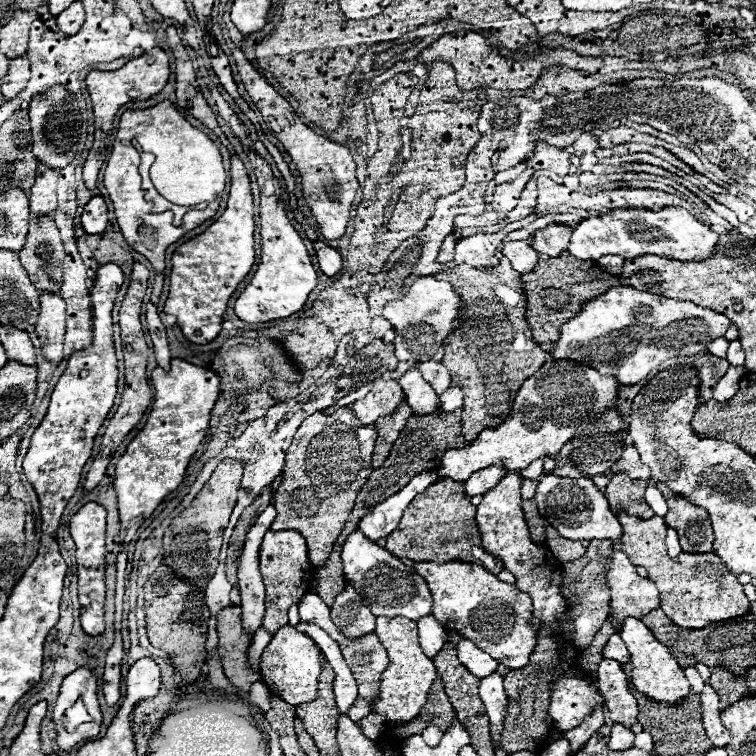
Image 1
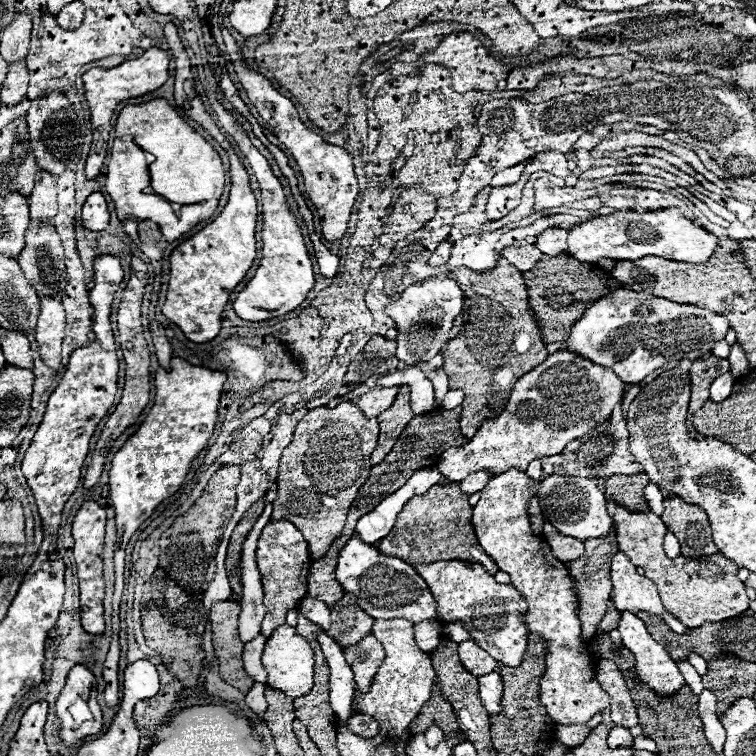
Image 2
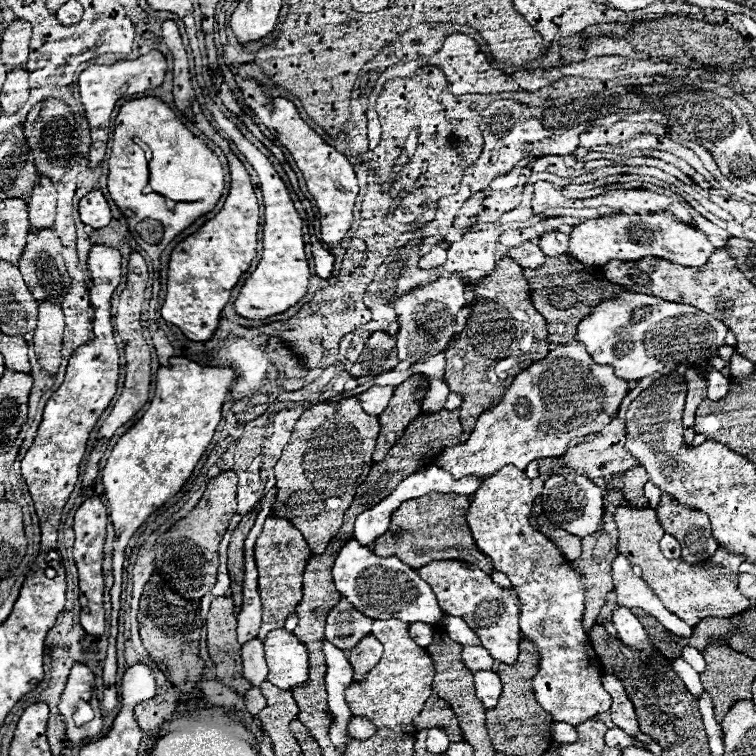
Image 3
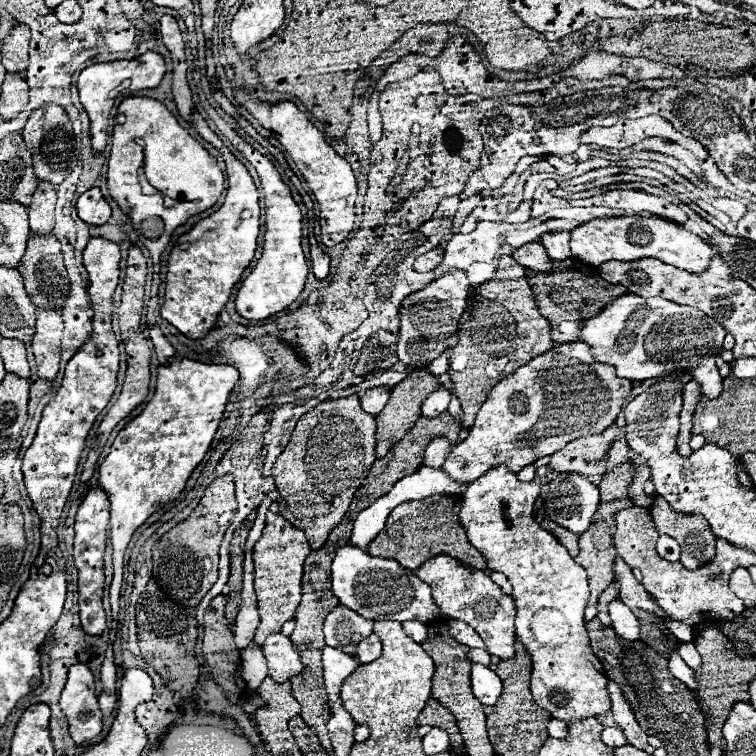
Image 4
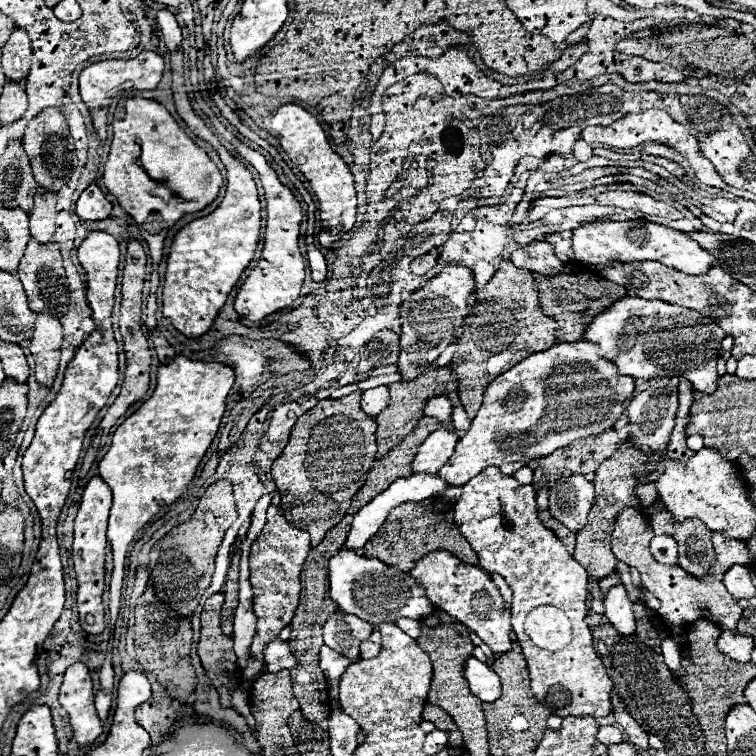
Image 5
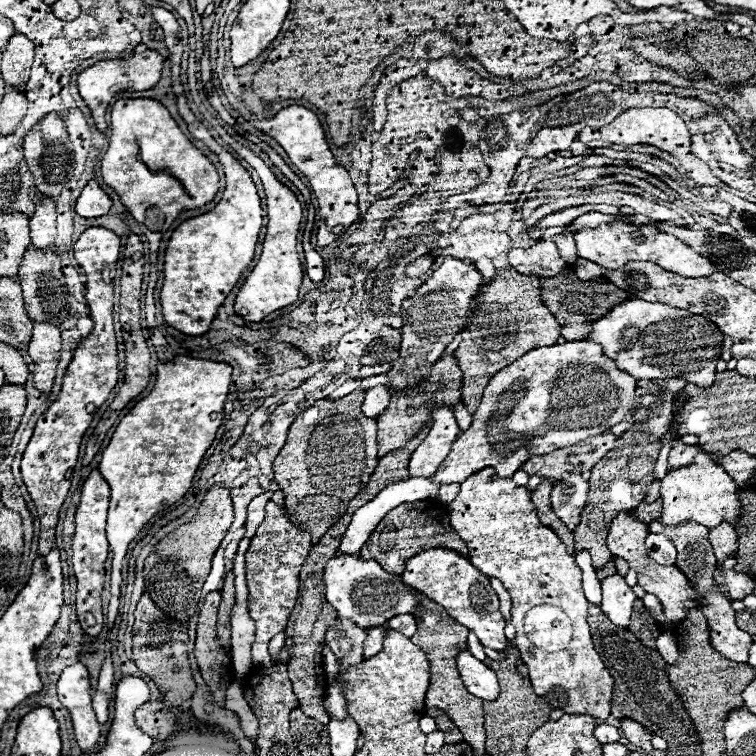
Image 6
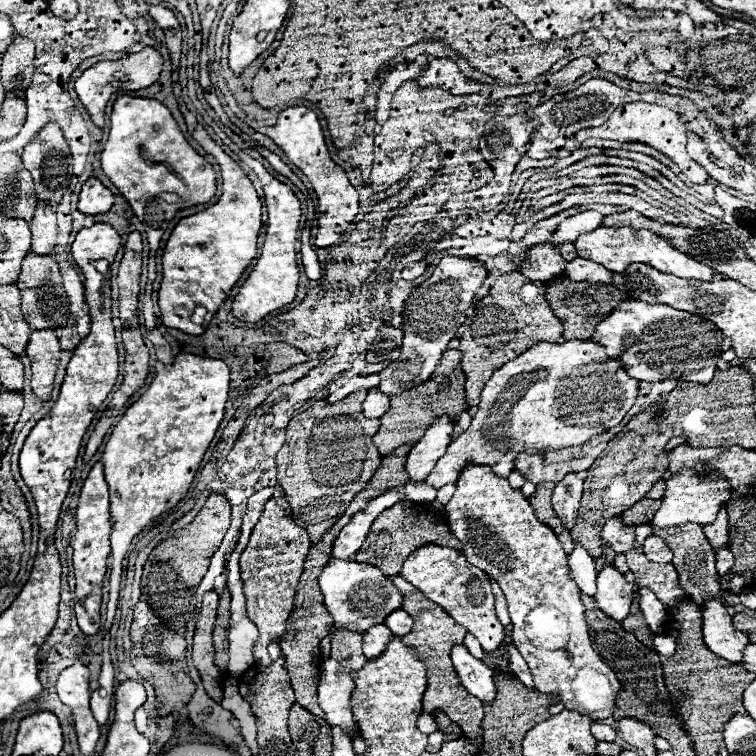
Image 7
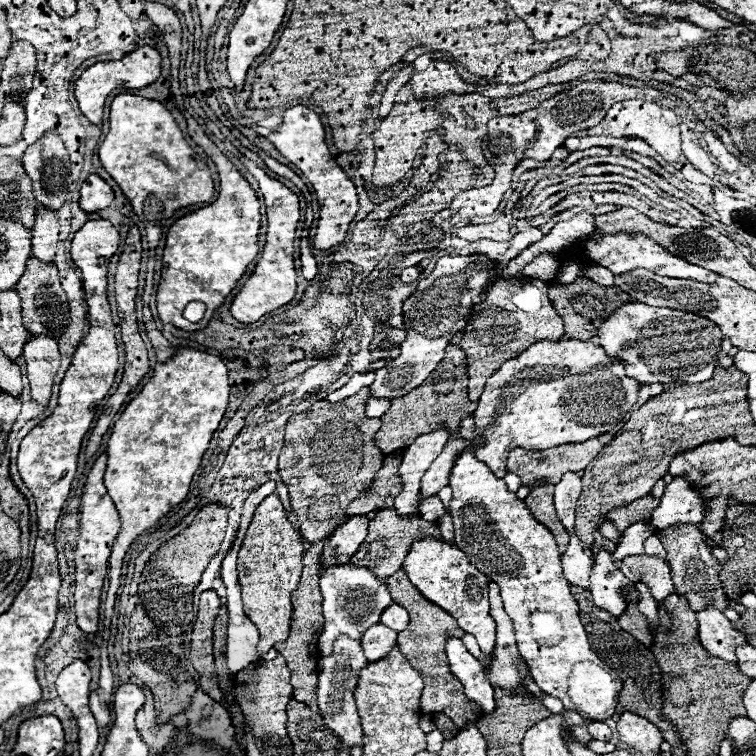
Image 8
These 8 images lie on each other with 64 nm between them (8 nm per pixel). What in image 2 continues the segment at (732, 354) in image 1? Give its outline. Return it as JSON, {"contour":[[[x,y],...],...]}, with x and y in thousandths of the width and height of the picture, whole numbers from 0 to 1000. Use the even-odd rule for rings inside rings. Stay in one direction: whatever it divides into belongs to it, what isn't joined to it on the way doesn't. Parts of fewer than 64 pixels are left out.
{"contour":[[[968,455],[968,463],[966,463],[966,471],[963,471],[963,479],[968,484],[968,495],[971,497],[987,497],[987,492],[992,492],[992,484],[989,484],[989,476],[981,466],[981,460],[976,455]]]}

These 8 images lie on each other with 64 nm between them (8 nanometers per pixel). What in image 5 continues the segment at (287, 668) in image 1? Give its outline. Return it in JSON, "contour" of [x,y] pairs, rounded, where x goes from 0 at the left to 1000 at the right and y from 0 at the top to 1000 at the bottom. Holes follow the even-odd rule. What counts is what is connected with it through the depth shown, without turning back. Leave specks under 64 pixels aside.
{"contour":[[[357,847],[354,857],[352,857],[352,886],[354,889],[368,889],[373,884],[384,886],[386,881],[392,881],[392,870],[386,868],[384,857],[378,849],[370,849],[370,847]]]}

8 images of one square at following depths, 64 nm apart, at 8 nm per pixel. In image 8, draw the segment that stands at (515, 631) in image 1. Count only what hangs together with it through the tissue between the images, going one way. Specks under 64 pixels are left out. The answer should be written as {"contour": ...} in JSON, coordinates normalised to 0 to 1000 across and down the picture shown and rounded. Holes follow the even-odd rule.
{"contour":[[[574,709],[558,712],[545,717],[542,730],[534,741],[537,759],[542,770],[574,799],[587,804],[595,815],[606,820],[606,825],[614,831],[614,836],[627,839],[635,860],[640,865],[648,865],[656,852],[656,828],[653,820],[648,817],[648,799],[646,799],[646,765],[630,754],[622,741],[595,720],[587,720],[577,714]]]}

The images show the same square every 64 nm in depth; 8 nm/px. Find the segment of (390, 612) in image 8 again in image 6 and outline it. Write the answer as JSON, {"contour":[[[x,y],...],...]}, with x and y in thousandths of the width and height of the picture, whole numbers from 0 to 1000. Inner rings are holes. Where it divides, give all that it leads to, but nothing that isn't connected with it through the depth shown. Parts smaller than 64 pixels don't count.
{"contour":[[[534,812],[534,815],[521,815],[513,820],[513,828],[521,831],[524,836],[532,836],[534,841],[548,841],[550,836],[550,823],[545,812]]]}

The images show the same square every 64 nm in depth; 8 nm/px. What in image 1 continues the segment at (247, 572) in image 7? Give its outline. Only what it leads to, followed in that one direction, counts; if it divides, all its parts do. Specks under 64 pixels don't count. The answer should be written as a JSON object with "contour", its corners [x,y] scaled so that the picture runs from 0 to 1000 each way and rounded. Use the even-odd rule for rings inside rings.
{"contour":[[[354,701],[344,722],[344,757],[352,772],[352,815],[347,828],[362,839],[370,828],[381,825],[381,804],[397,796],[415,765],[415,749],[407,741],[405,714],[392,701]]]}

